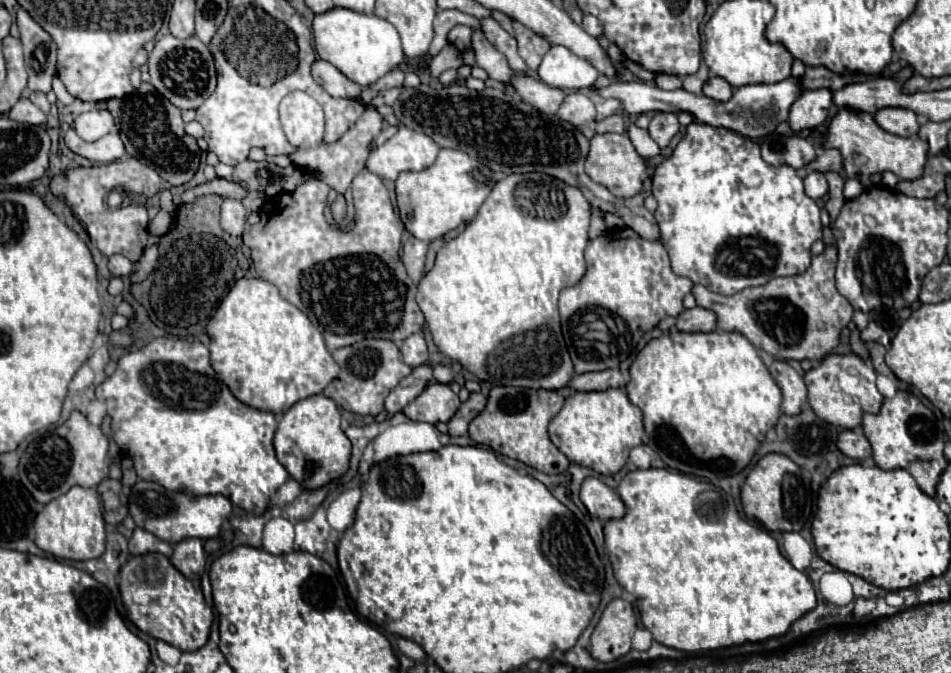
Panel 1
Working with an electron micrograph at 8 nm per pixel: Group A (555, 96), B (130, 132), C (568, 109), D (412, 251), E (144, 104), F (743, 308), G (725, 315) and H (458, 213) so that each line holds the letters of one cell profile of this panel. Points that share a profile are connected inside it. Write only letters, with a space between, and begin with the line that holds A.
A
B E
C
D
F G
H

